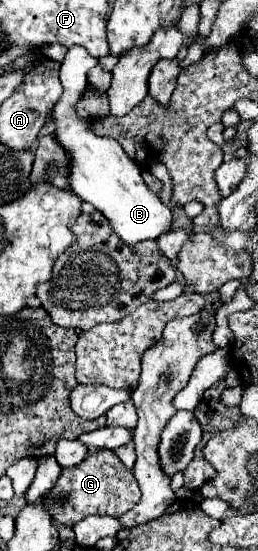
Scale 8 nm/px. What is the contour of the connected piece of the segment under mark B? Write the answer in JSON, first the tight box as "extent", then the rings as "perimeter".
{"extent":[51,47,171,245],"perimeter":[[[69,47],[59,71],[64,88],[63,99],[51,111],[51,121],[55,125],[55,139],[65,149],[65,153],[69,153],[69,187],[83,201],[93,203],[97,211],[101,211],[111,221],[113,231],[127,245],[159,239],[171,229],[171,209],[145,185],[139,165],[129,159],[123,147],[111,137],[97,135],[89,121],[83,119],[75,109],[81,91],[88,85],[88,72],[96,65],[98,59],[91,57],[83,47]]]}

